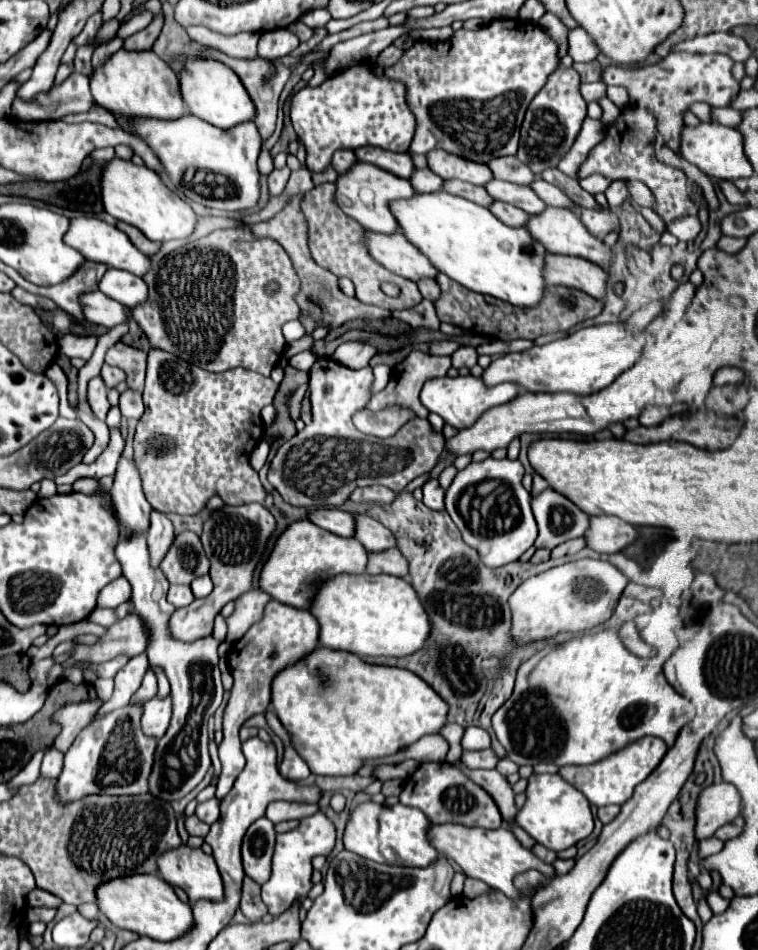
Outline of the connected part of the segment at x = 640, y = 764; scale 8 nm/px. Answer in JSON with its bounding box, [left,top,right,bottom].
[559,736,667,808]

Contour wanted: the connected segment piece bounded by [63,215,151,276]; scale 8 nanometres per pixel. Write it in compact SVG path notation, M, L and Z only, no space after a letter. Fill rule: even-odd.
M85 215L71 220L71 226L69 226L69 230L67 230L67 234L65 234L63 240L71 248L79 250L87 260L101 262L101 264L105 264L109 268L121 268L121 270L127 270L127 272L131 272L135 276L145 276L149 272L149 268L151 268L149 256L145 256L139 248L135 248L131 244L131 240L127 238L127 234L123 234L115 226L111 226L111 224L93 216L90 215L89 218L88 215Z

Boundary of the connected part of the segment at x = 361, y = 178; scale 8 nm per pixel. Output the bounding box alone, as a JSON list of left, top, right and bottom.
[337,162,417,234]

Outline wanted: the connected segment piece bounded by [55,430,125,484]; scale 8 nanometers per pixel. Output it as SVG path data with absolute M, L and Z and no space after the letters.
M111 430L111 440L109 440L109 448L89 466L85 464L77 464L73 470L69 470L63 476L55 478L55 484L73 484L77 478L89 476L89 478L103 478L103 476L113 476L115 468L117 468L117 460L121 458L123 452L123 438L119 430Z

